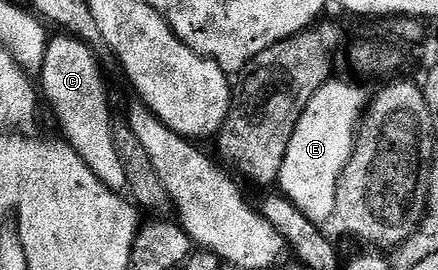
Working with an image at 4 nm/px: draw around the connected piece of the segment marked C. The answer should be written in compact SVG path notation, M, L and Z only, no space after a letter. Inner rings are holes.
M72 34L55 35L52 35L47 41L47 53L41 69L41 76L43 76L42 95L45 97L46 103L47 100L51 103L51 108L55 111L60 126L63 127L64 133L62 132L62 135L70 144L71 149L87 163L91 173L106 188L110 188L113 192L122 193L127 188L127 167L121 162L121 154L115 145L113 111L111 112L111 104L107 101L107 84L103 81L103 72L99 69L94 54L91 53L94 52L92 45L86 44L85 41Z

